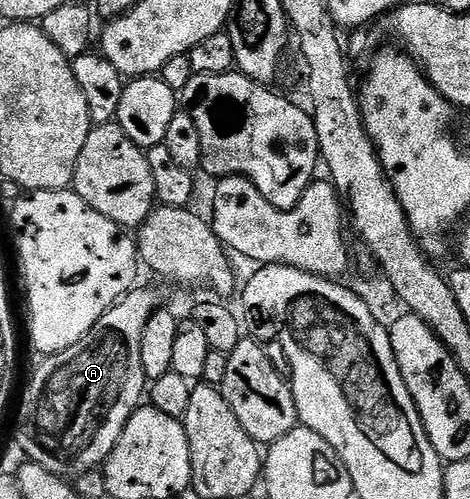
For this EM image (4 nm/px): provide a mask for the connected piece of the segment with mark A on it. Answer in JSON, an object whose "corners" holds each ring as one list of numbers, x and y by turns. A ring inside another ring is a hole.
{"corners":[[140,289,129,290,104,313,94,328,90,328,90,332,86,332,86,336,82,336,82,340,78,340,78,344,47,355,20,394,20,407,16,410,16,442,27,461,38,464,58,478,74,480,80,474,103,467,122,436,124,425,141,405,140,397,143,394,145,397,146,379,140,363,142,328,158,308,158,302,154,291]]}

